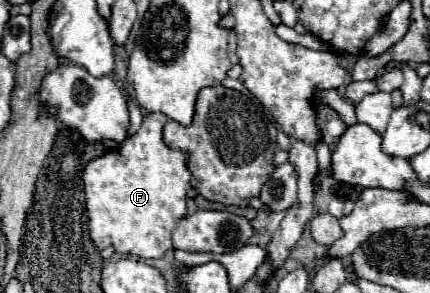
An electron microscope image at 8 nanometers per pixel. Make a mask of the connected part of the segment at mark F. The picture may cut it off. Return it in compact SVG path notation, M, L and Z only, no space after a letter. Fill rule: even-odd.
M148 113L134 137L86 165L82 181L90 237L98 249L114 245L118 253L132 253L142 259L158 259L172 249L172 231L186 215L190 171L186 169L186 155L164 145L162 129L166 123L164 113Z

